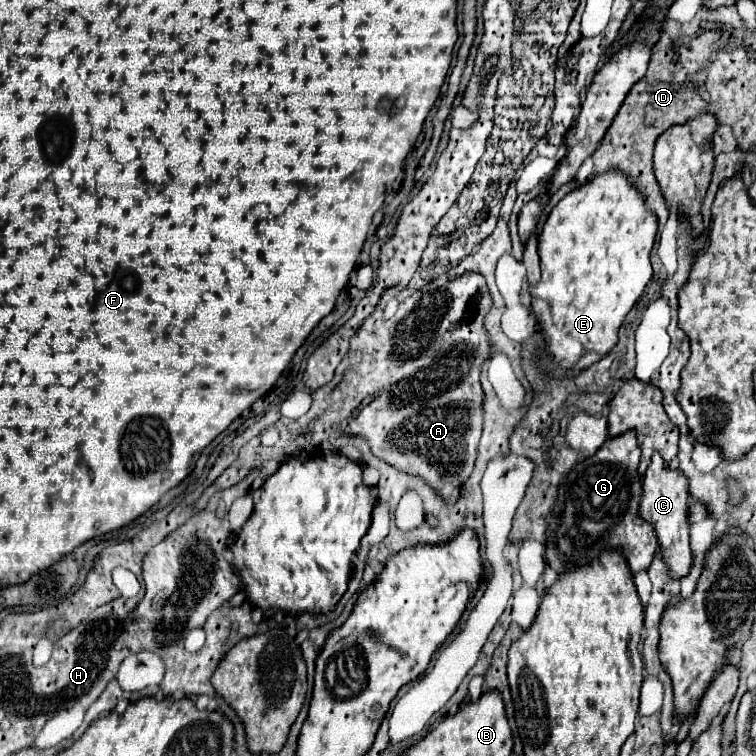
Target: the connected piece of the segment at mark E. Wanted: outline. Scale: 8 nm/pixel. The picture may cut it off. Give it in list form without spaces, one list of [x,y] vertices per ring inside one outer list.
[[[605,172],[593,180],[589,180],[587,184],[575,188],[573,192],[569,192],[549,214],[545,226],[543,226],[543,232],[539,236],[539,266],[541,266],[541,278],[537,284],[533,284],[529,288],[531,292],[531,310],[533,310],[533,316],[539,324],[539,332],[543,332],[545,336],[545,348],[541,348],[541,354],[543,358],[539,360],[539,368],[543,374],[547,376],[553,376],[557,380],[563,380],[563,378],[571,378],[571,376],[579,376],[585,368],[589,368],[591,364],[599,362],[601,358],[605,358],[613,346],[619,342],[619,328],[625,320],[625,316],[629,314],[629,310],[635,306],[635,302],[639,300],[639,296],[643,294],[647,282],[651,280],[653,276],[653,270],[651,270],[651,260],[649,260],[649,254],[651,254],[651,248],[653,248],[653,242],[655,242],[655,236],[657,236],[657,220],[655,216],[647,210],[645,206],[645,200],[639,196],[639,192],[635,190],[635,186],[631,186],[631,182],[621,174],[621,172]]]

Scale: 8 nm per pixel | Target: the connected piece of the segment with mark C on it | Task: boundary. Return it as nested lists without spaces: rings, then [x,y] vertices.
[[[653,456],[651,464],[647,468],[647,474],[643,478],[643,496],[641,496],[637,514],[641,516],[641,520],[645,520],[653,526],[653,532],[657,536],[657,546],[659,546],[657,550],[667,564],[667,572],[675,578],[683,578],[693,564],[693,554],[691,554],[691,546],[689,546],[687,502],[689,502],[687,478],[683,474],[679,474],[677,470],[665,468],[661,456]]]

